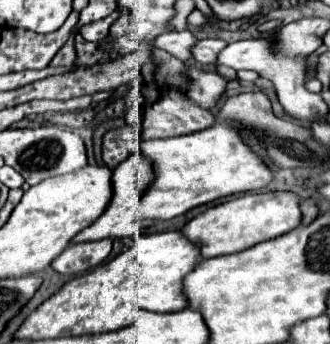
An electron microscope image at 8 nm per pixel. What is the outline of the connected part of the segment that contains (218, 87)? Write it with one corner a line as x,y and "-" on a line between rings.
188,67
188,75
192,79
188,87
188,97
194,99
200,107
212,109
226,89
226,81
216,71
204,71
196,67

